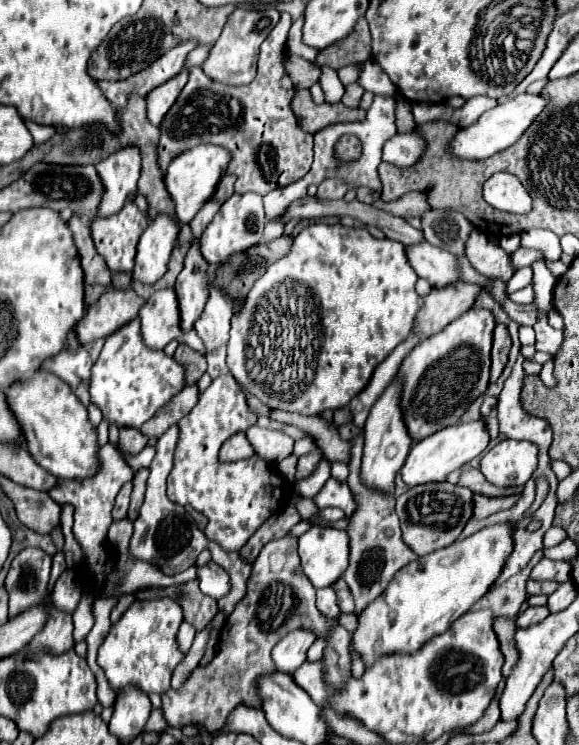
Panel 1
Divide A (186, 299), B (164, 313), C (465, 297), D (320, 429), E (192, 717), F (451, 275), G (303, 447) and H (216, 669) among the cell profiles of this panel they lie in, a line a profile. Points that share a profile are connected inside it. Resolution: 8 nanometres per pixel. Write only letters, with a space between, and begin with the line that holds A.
A
B
C
D
E H
F
G

